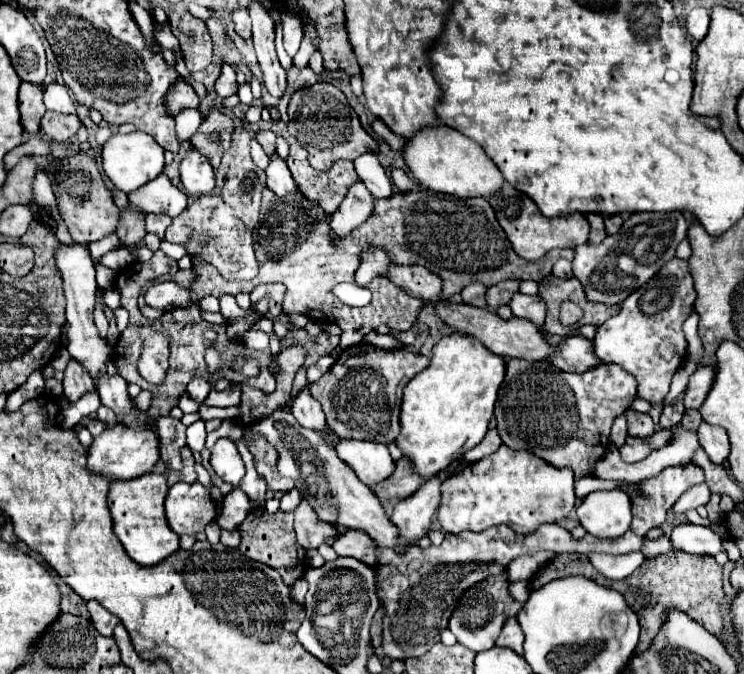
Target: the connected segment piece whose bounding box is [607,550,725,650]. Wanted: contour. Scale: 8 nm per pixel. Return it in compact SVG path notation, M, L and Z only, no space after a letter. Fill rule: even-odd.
M671 550L667 554L647 558L641 568L637 568L631 576L609 582L609 588L621 592L629 606L635 610L641 622L641 638L637 650L647 650L651 644L651 636L655 636L663 624L663 614L669 608L685 610L691 618L701 622L701 626L713 630L717 638L723 638L725 626L721 620L721 600L723 600L723 568L715 562L713 556L705 554L685 554Z

